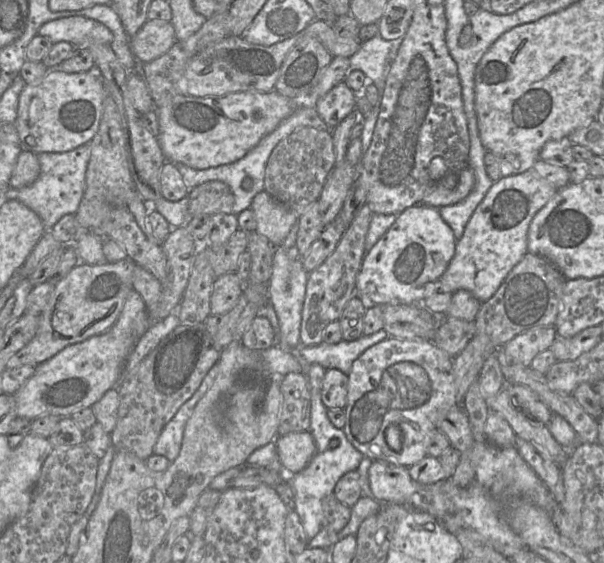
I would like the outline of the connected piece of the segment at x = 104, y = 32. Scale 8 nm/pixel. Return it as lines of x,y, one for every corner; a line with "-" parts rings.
83,16
48,21
39,28
37,34
48,38
52,44
65,41
79,48
87,48
92,43
110,44
113,40
108,27

